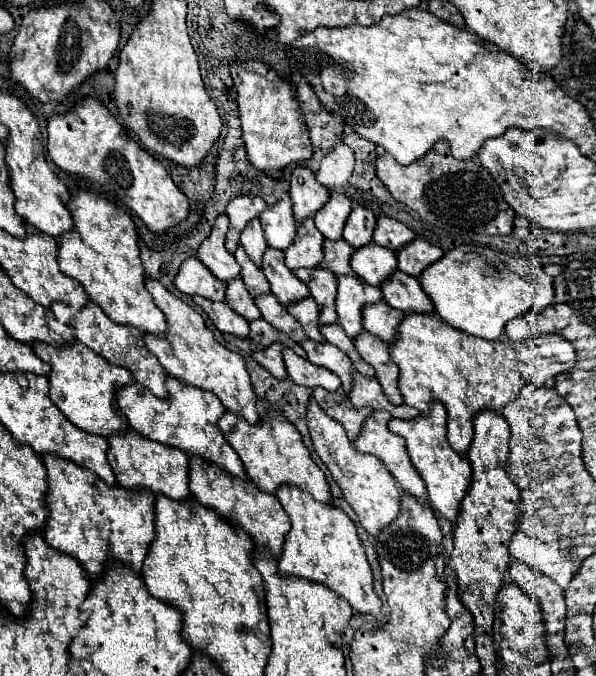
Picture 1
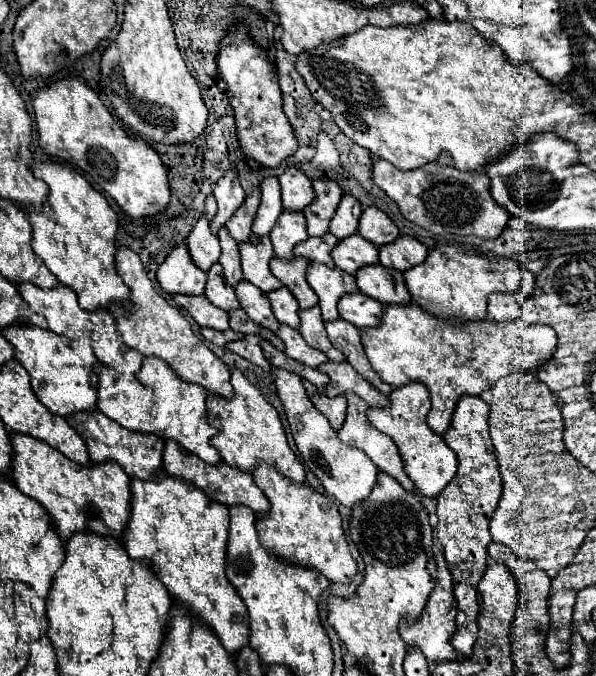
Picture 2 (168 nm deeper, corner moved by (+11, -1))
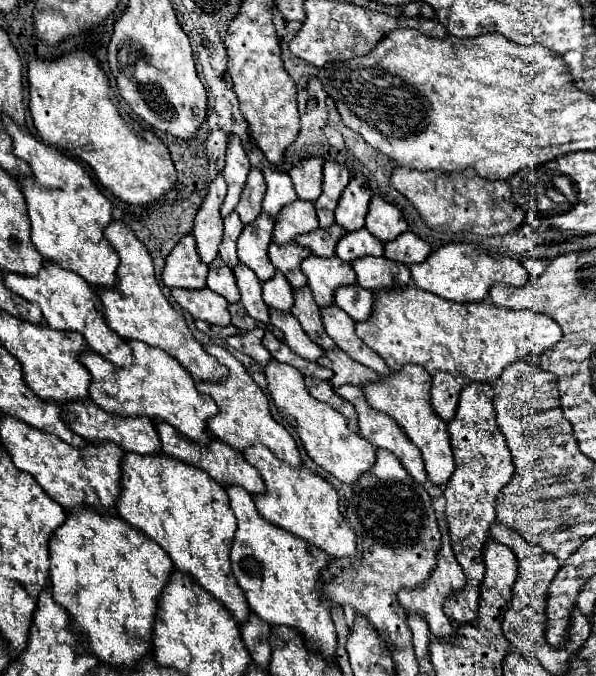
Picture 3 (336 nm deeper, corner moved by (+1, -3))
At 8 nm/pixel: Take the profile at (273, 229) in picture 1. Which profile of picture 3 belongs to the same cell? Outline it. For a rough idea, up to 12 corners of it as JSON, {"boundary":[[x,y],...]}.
{"boundary":[[264,167],[262,209],[276,217],[296,201],[288,173]]}

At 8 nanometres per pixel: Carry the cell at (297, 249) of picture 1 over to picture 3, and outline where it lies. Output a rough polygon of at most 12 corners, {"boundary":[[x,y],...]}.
{"boundary":[[296,199],[278,213],[272,241],[318,229],[314,203]]}

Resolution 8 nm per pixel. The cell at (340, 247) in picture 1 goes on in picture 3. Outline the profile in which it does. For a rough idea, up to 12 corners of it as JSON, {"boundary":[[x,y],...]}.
{"boundary":[[338,223],[296,237],[314,255],[332,257],[344,231]]}

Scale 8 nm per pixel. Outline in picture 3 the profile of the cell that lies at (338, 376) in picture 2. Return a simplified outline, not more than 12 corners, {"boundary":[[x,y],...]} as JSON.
{"boundary":[[338,347],[324,351],[318,363],[334,371],[332,387],[360,387],[376,381],[370,367],[356,363]]}

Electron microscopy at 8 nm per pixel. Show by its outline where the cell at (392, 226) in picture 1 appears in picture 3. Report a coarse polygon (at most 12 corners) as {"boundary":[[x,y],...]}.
{"boundary":[[374,195],[364,227],[382,243],[408,229],[396,205]]}

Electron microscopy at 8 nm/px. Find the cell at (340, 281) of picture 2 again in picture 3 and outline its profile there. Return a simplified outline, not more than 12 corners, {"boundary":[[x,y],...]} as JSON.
{"boundary":[[310,255],[300,265],[318,307],[334,303],[340,285],[354,285],[350,263]]}

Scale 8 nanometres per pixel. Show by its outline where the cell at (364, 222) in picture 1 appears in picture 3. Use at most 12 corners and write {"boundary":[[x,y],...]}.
{"boundary":[[364,173],[344,189],[336,223],[346,231],[364,227],[372,191]]}

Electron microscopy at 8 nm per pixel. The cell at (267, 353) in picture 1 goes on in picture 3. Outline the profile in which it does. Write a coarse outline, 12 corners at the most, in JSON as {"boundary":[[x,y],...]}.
{"boundary":[[264,329],[228,337],[228,345],[250,355],[256,363],[270,361],[262,345]]}

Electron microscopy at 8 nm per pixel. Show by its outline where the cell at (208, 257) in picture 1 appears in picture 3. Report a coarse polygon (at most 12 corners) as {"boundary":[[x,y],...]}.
{"boundary":[[222,173],[208,185],[192,235],[198,255],[212,263],[222,237]]}

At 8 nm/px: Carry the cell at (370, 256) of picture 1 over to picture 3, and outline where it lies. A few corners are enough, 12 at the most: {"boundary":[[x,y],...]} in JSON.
{"boundary":[[368,229],[340,237],[336,255],[348,263],[380,257],[384,245]]}

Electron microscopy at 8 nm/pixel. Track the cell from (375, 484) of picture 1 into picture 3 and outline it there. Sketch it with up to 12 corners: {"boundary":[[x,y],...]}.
{"boundary":[[272,359],[268,391],[322,469],[354,485],[376,449]]}

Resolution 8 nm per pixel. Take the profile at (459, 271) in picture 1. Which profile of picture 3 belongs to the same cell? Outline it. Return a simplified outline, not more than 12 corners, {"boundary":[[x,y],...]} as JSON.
{"boundary":[[438,247],[410,265],[416,287],[458,303],[484,301],[492,283],[520,287],[522,263]]}

